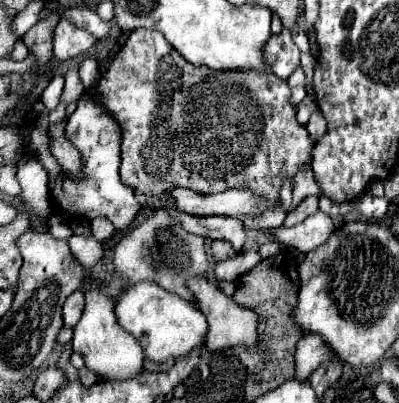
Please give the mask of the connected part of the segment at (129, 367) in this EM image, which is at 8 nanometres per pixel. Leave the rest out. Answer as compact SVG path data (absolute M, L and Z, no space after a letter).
M92 275L86 277L82 285L82 293L84 293L86 305L78 325L74 327L74 339L72 339L74 351L84 353L86 367L96 371L102 379L124 381L134 377L144 363L144 351L140 349L140 343L118 325L114 317L114 301L110 301L108 295L102 295L100 285L92 279Z

